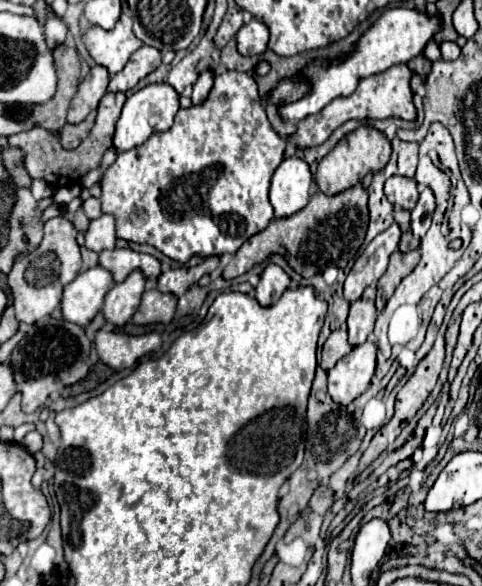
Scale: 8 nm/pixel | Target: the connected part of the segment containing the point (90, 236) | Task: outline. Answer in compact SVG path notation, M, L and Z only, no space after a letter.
M102 215L90 221L86 231L86 247L100 253L104 249L114 249L116 245L116 219L112 215Z

